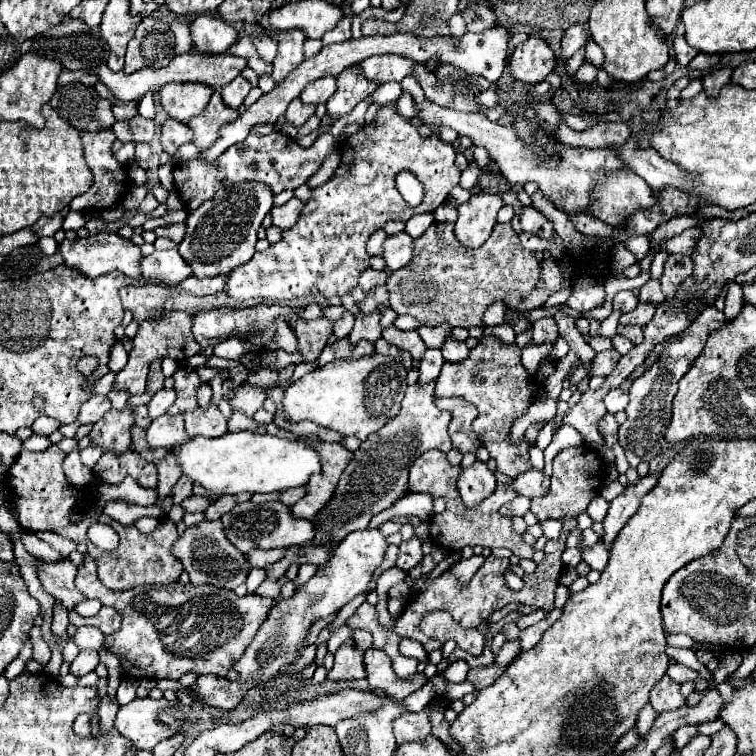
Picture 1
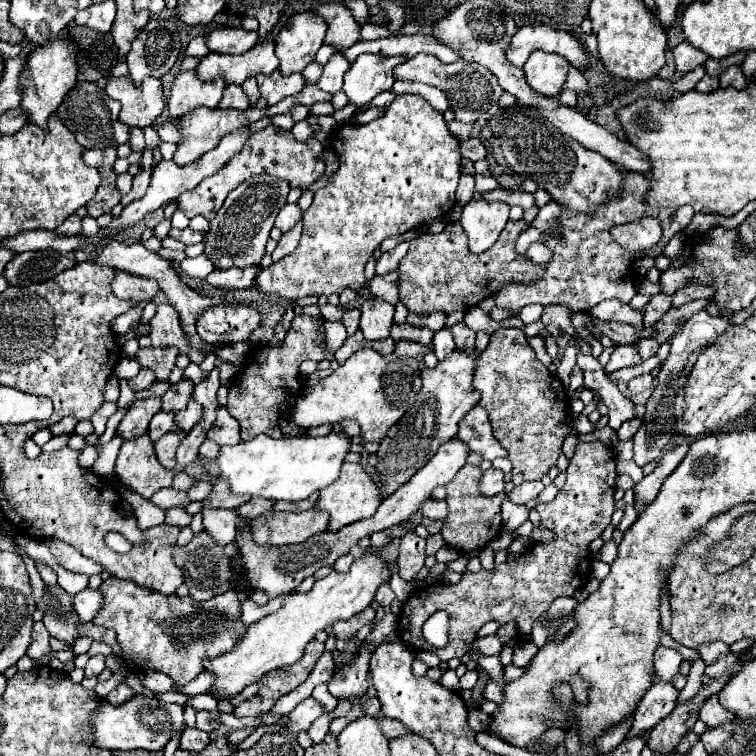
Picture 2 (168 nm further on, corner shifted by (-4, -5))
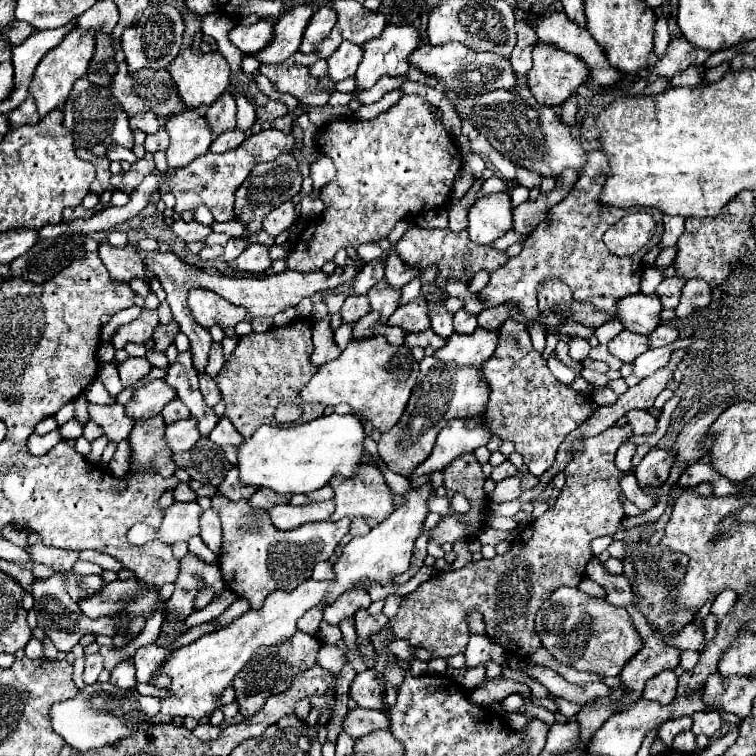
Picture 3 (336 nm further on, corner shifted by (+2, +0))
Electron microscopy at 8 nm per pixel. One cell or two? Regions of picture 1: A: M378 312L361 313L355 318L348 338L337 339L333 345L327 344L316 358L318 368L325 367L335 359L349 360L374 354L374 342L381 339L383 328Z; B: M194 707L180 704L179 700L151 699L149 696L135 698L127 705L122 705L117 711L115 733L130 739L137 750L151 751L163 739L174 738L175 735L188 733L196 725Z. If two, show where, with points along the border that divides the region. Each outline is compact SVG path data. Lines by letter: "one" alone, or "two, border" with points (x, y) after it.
A: two, border (348, 338), (351, 343), (363, 340), (373, 343)
B: one

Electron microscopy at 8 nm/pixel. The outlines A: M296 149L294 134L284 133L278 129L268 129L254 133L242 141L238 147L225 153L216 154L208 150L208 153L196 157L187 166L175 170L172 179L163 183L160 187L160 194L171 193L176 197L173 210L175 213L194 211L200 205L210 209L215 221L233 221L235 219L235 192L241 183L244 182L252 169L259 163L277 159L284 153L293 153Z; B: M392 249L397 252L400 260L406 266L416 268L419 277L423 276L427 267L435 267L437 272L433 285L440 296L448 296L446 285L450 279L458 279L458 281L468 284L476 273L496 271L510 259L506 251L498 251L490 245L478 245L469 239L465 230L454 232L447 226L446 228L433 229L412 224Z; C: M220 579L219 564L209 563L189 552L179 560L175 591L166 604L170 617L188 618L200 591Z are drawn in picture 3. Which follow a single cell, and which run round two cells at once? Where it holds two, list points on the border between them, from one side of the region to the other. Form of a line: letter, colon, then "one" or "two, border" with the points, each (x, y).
A: one
B: one
C: one

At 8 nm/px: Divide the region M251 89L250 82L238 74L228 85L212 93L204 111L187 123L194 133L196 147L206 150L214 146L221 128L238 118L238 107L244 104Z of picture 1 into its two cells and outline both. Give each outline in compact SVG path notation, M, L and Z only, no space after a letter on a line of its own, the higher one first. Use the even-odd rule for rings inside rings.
M238 74L228 85L219 89L219 93L228 107L238 110L238 107L244 104L246 96L250 93L251 89L250 82Z
M215 90L204 111L187 123L194 133L194 145L202 150L214 146L221 128L236 120L238 114L238 110L224 103L219 90Z

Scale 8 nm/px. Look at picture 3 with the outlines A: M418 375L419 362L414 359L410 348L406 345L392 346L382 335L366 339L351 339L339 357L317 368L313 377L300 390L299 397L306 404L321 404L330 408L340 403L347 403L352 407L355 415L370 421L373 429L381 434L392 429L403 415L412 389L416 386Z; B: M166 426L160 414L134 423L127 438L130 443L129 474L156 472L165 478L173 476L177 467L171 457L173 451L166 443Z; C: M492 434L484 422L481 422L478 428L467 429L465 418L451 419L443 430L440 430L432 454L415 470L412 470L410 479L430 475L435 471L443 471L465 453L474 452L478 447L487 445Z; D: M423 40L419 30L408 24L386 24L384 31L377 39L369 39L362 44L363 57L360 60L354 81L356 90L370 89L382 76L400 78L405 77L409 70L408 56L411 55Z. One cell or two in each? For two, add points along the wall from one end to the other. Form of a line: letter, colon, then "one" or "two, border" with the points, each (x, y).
A: one
B: one
C: one
D: one

